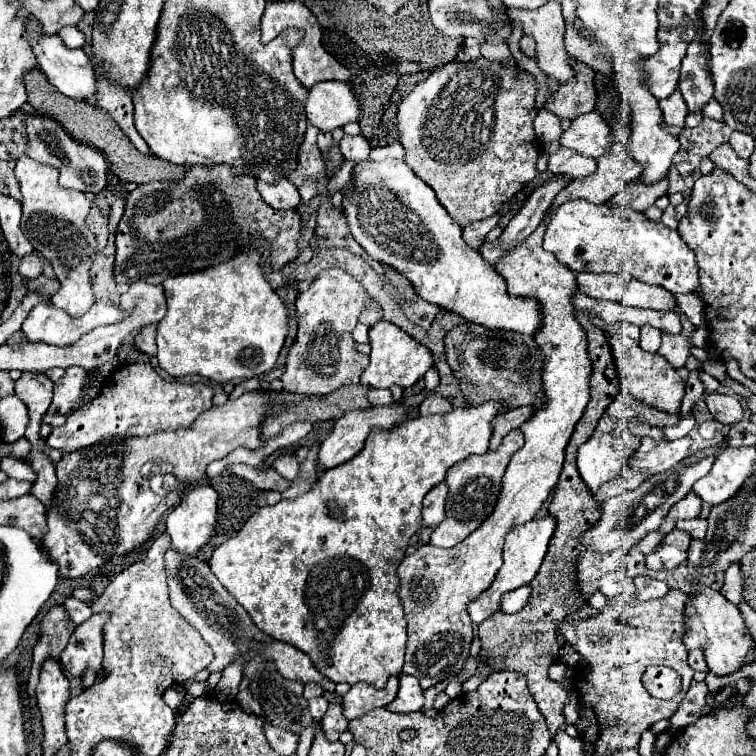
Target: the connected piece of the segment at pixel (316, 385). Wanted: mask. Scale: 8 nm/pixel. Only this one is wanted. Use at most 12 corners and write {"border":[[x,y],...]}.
{"border":[[324,270],[298,294],[286,392],[320,396],[360,380],[352,332],[368,294]]}

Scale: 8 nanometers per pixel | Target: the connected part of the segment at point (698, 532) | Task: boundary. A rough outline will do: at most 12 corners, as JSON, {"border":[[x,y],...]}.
{"border":[[680,520],[676,528],[692,538],[704,538],[708,520]]}

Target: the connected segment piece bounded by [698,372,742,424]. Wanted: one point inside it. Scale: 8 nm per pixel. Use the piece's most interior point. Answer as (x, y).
(726, 409)

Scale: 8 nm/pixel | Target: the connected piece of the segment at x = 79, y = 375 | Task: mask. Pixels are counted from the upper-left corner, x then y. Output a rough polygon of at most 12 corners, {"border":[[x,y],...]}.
{"border":[[72,366],[54,384],[48,414],[72,412],[86,386],[86,370]]}

